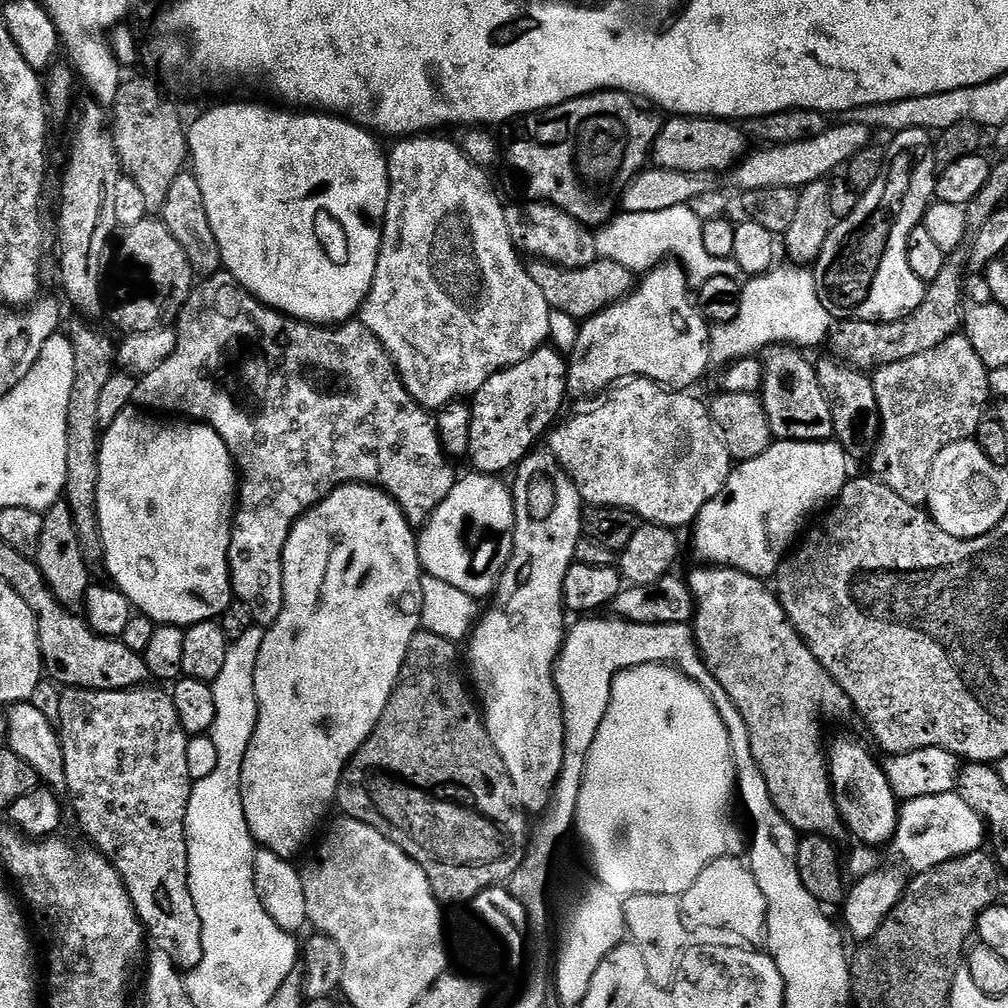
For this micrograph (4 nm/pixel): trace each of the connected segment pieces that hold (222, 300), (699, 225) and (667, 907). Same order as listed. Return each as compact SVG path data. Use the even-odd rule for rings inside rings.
M221 270L214 276L201 279L193 287L188 300L178 313L180 321L174 324L176 330L176 349L162 366L143 373L136 386L135 403L141 409L153 408L153 413L185 412L185 417L196 422L211 424L212 429L226 442L228 453L232 456L238 469L238 507L232 521L232 537L228 547L228 569L232 579L232 595L241 604L250 609L253 625L265 630L276 623L278 614L284 609L284 591L282 590L282 558L284 547L292 527L305 516L315 504L325 500L334 489L344 484L371 484L373 488L382 488L387 496L402 510L413 530L419 530L428 523L428 519L438 510L438 506L454 490L458 479L458 472L452 469L453 461L446 455L440 445L440 431L436 428L433 413L422 407L406 390L400 373L389 358L387 350L359 319L353 318L347 324L339 326L321 326L319 324L305 324L302 320L293 320L291 316L266 308L256 297L250 295L238 281L227 272Z
M687 204L670 206L670 210L652 210L651 214L634 214L621 211L612 217L607 224L595 229L596 254L599 259L613 260L618 266L626 266L634 274L643 274L656 267L657 264L671 258L675 263L681 264L688 276L689 285L693 289L700 289L710 278L721 275L726 261L722 258L714 258L710 250L706 250L706 242L702 242L702 230L704 221L695 214Z
M632 895L623 901L624 919L631 921L632 932L643 949L650 980L660 989L668 990L673 984L676 970L689 946L689 936L682 925L681 897L676 895Z

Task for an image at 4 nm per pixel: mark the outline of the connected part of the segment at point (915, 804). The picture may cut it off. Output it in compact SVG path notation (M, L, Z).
M959 791L923 796L906 800L900 804L900 817L896 827L896 836L891 847L905 860L913 873L919 874L936 868L959 856L981 851L986 844L986 825L984 819L960 797Z

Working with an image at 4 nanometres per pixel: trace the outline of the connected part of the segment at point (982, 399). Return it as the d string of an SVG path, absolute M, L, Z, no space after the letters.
M963 334L946 338L946 342L934 346L934 350L914 354L914 358L875 369L872 386L880 407L880 435L871 449L871 475L894 490L894 494L898 494L898 498L905 502L917 506L927 505L928 479L934 466L934 458L938 458L938 454L946 446L957 444L959 440L973 439L980 424L986 419L984 411L988 408L988 400L990 401L988 374L989 368L983 364L975 353L974 346Z

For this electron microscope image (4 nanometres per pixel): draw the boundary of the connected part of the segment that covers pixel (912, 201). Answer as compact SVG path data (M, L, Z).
M921 128L902 130L891 140L892 145L886 148L887 163L881 176L867 193L857 199L856 209L828 233L826 246L822 246L822 254L814 265L818 298L822 298L822 306L837 321L865 320L889 324L922 306L926 284L918 278L918 274L914 274L914 270L910 270L908 239L915 228L921 227L928 207L934 202L938 179L936 145L933 133Z

